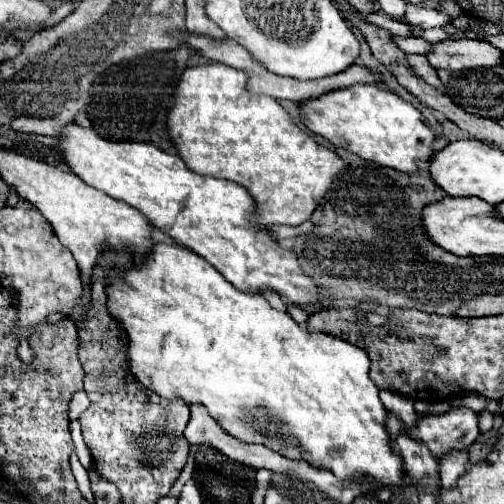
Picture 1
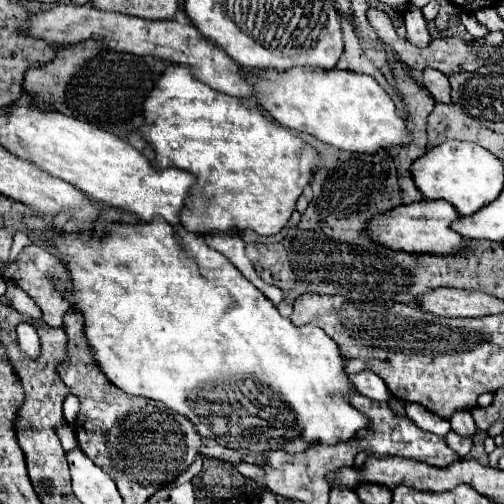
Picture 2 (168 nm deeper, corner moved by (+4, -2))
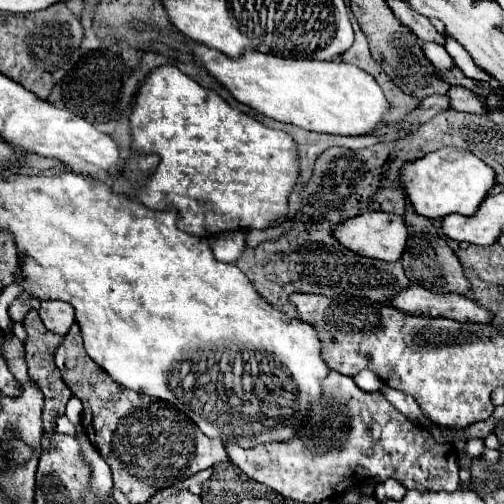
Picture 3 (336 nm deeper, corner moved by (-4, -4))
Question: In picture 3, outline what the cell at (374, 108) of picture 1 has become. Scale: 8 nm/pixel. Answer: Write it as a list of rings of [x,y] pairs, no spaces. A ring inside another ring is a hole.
[[[186,40],[186,50],[190,50],[208,74],[226,86],[238,102],[248,104],[272,120],[294,124],[310,132],[336,136],[374,134],[382,126],[384,114],[390,110],[390,102],[376,78],[354,64],[340,60],[320,62],[278,58],[254,50],[248,50],[240,60],[232,60],[226,54],[192,40]]]

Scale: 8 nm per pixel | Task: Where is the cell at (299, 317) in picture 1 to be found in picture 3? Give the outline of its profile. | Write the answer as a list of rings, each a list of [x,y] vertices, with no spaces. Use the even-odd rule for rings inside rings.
[[[224,232],[224,234],[218,234],[214,238],[210,238],[210,248],[214,252],[214,256],[218,260],[224,260],[224,262],[236,262],[244,248],[246,248],[246,242],[244,242],[244,232]]]

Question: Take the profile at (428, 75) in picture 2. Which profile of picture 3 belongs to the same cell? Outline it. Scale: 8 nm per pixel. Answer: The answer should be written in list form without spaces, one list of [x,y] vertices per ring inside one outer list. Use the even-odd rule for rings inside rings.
[[[452,86],[448,90],[448,98],[450,98],[450,108],[458,112],[484,112],[484,104],[476,98],[476,94],[472,94],[462,86]]]

